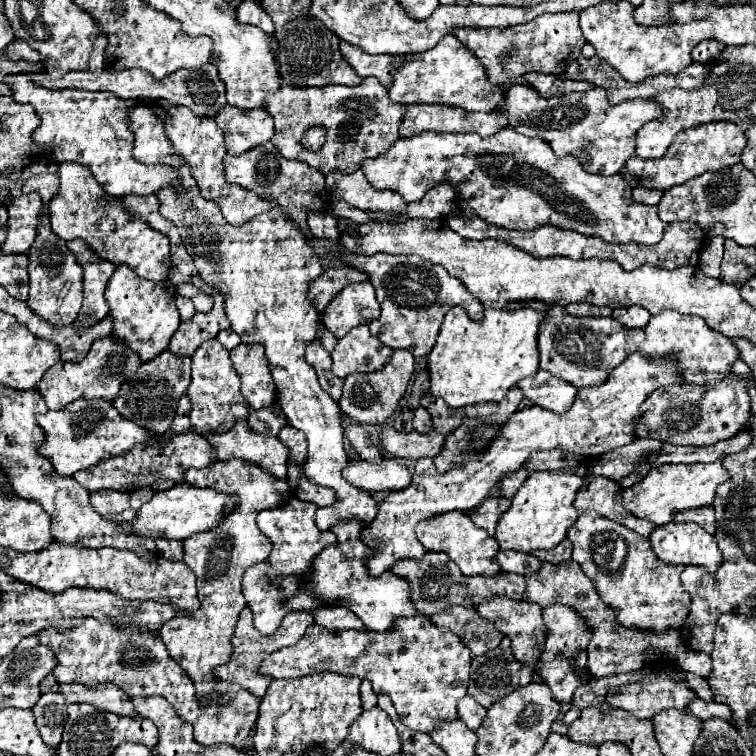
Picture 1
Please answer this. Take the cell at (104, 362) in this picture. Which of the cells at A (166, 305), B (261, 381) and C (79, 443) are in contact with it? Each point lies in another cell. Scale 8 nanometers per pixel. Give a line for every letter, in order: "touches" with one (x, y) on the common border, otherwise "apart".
A: touches (128, 346)
B: apart
C: touches (80, 399)

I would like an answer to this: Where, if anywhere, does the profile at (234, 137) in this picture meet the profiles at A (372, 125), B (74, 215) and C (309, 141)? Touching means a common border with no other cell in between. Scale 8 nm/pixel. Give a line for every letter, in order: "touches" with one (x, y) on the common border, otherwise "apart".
A: touches (273, 123)
B: apart
C: apart

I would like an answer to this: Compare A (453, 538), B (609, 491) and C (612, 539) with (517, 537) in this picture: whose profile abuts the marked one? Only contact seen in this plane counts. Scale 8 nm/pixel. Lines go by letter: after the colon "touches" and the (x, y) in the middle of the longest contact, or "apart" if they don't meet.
A: touches (496, 542)
B: touches (575, 496)
C: touches (572, 525)

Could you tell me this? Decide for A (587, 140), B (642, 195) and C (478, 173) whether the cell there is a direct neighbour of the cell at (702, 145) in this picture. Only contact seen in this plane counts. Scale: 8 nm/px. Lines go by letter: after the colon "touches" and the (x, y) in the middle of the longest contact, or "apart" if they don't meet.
A: touches (625, 163)
B: touches (649, 188)
C: touches (626, 180)

